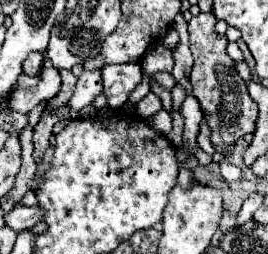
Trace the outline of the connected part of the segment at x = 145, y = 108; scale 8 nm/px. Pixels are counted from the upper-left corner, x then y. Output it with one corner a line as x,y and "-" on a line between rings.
149,92
139,104
137,104
137,114
139,116
153,116
161,110
161,98
155,96
153,92

